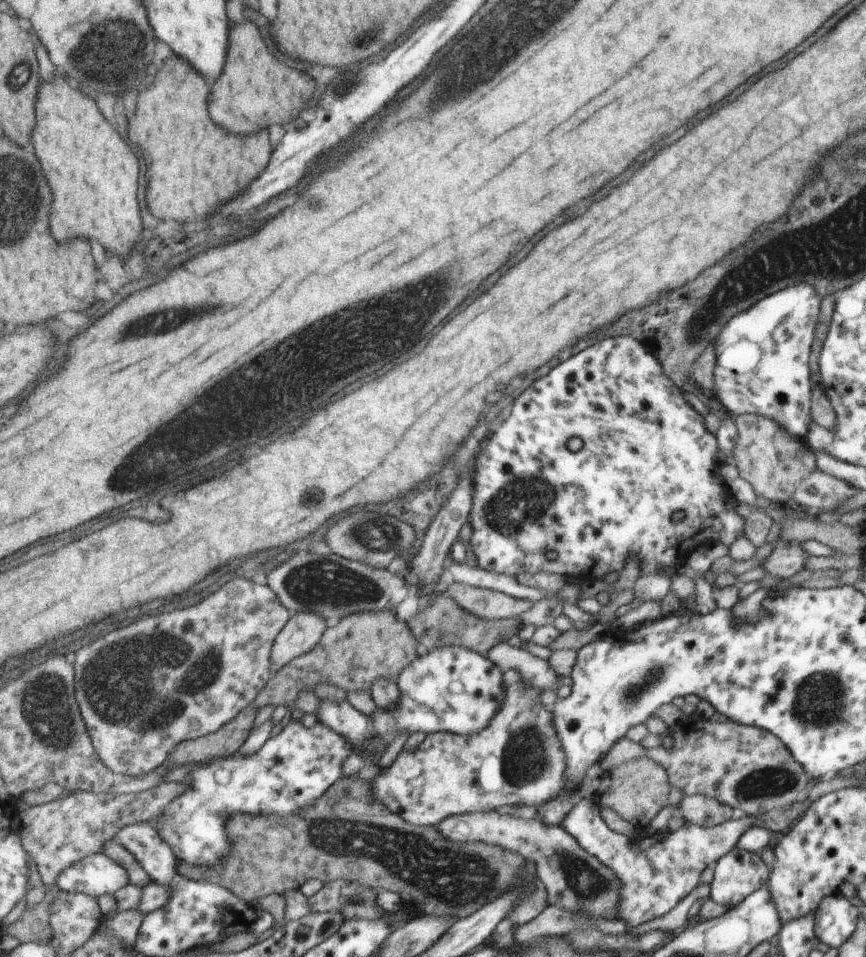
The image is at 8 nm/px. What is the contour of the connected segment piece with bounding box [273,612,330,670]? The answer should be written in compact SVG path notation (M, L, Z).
M297 613L278 636L273 648L276 670L289 666L294 660L312 652L321 642L329 624L318 613Z

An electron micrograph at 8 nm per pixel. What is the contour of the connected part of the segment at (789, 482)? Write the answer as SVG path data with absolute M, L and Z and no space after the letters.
M756 413L734 416L737 428L737 441L733 451L732 462L739 470L739 476L753 489L754 495L764 496L772 505L784 504L789 501L802 479L805 479L815 470L815 457L810 449L806 449L802 440L791 437L777 422Z

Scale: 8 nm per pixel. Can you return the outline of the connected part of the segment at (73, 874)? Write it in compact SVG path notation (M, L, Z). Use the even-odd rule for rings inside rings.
M98 853L91 857L85 857L73 867L70 867L59 878L59 886L66 893L86 893L100 900L105 894L117 895L120 890L131 883L131 874L123 865L116 860L106 857L104 853Z

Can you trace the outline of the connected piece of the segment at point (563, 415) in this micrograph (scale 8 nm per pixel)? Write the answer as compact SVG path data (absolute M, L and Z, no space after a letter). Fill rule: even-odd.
M626 336L624 338L606 338L606 340L602 340L602 342L598 342L598 344L594 344L594 346L582 350L582 352L578 352L574 356L572 355L566 362L562 362L551 369L548 374L534 381L526 390L518 395L518 398L510 406L502 422L492 428L492 436L485 438L479 449L480 452L475 456L475 469L473 470L473 499L468 520L472 527L472 536L469 542L478 559L479 567L487 571L511 577L522 576L522 572L561 573L566 583L570 585L574 584L581 588L582 585L592 585L596 579L604 578L609 572L621 572L624 564L630 564L630 556L637 554L642 575L660 573L662 571L666 572L666 576L672 580L676 574L679 574L678 566L682 566L688 554L692 550L696 550L698 546L702 546L702 544L723 544L730 548L734 544L734 541L738 540L743 535L743 532L746 532L746 516L742 516L742 512L736 511L737 502L734 496L731 495L730 490L728 490L728 486L726 486L726 476L722 476L723 463L718 459L718 452L720 452L718 436L714 432L710 432L710 428L706 428L706 416L702 416L702 412L698 412L698 408L694 408L694 404L690 404L690 400L686 400L686 391L680 388L669 376L666 376L661 360L658 360L655 352L649 346L642 344L642 340L634 340L634 338L626 338ZM576 437L583 440L583 448L577 453L572 453L568 449L568 440ZM678 512L684 514L684 517L680 521L678 521Z

